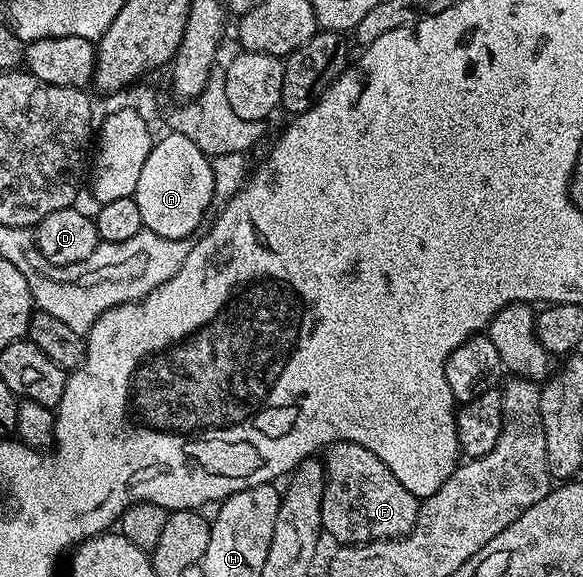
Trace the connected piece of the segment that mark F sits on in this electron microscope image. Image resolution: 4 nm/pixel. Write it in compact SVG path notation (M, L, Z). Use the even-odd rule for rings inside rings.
M334 443L323 452L324 492L322 493L322 528L328 531L340 545L373 543L375 539L400 539L414 529L420 512L421 500L370 449L362 449L357 443Z

